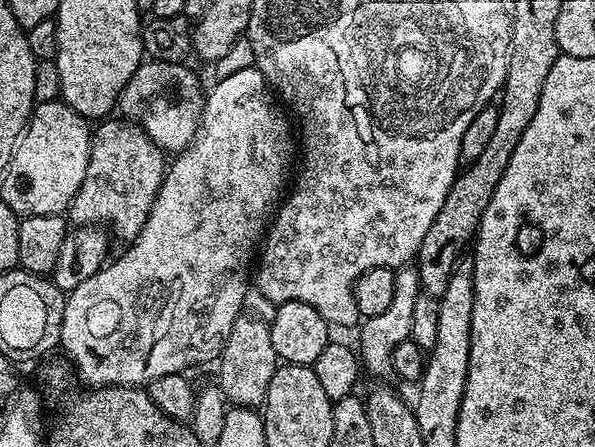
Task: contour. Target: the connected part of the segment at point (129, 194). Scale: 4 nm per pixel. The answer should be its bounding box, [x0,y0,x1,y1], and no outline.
[68,116,164,244]

